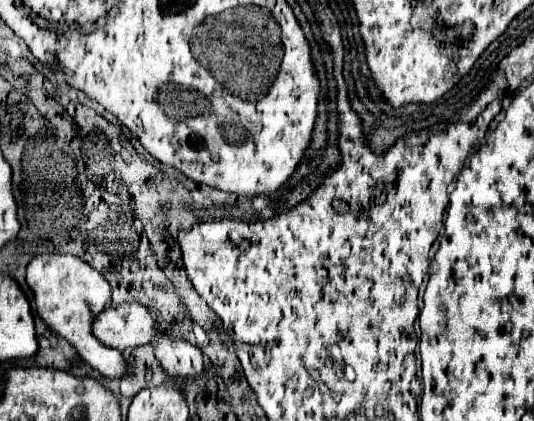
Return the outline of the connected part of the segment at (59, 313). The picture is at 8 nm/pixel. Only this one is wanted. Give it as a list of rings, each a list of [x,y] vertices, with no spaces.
[[[44,253],[30,259],[26,267],[26,283],[34,293],[38,315],[66,341],[70,341],[80,357],[88,361],[102,377],[122,379],[128,373],[128,363],[122,359],[120,351],[112,347],[100,345],[100,341],[92,335],[92,313],[98,313],[106,307],[110,297],[110,285],[102,273],[90,267],[76,255],[60,255],[60,253]]]

